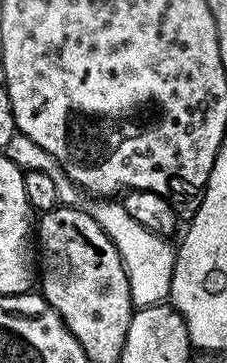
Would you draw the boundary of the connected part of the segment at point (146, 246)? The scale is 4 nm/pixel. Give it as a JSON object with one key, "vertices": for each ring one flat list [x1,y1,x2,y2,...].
{"vertices":[[97,200,92,203,93,207,88,207,87,213,91,215,107,232,111,244,119,252,123,260,123,268,127,272,127,280,131,288,131,300,134,307,159,305,169,298,171,288,171,276,173,275,173,265,177,259,174,243,164,237,147,232,143,224,139,224,127,213,127,208,117,200]]}

